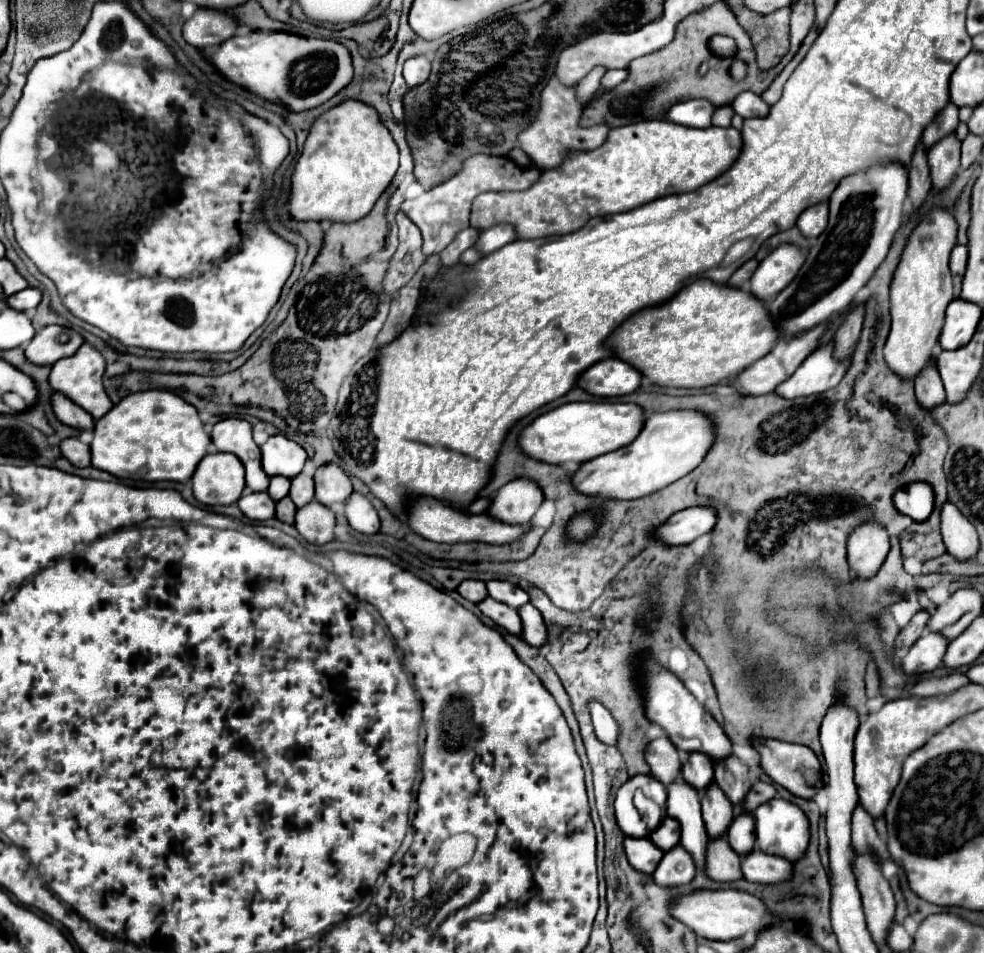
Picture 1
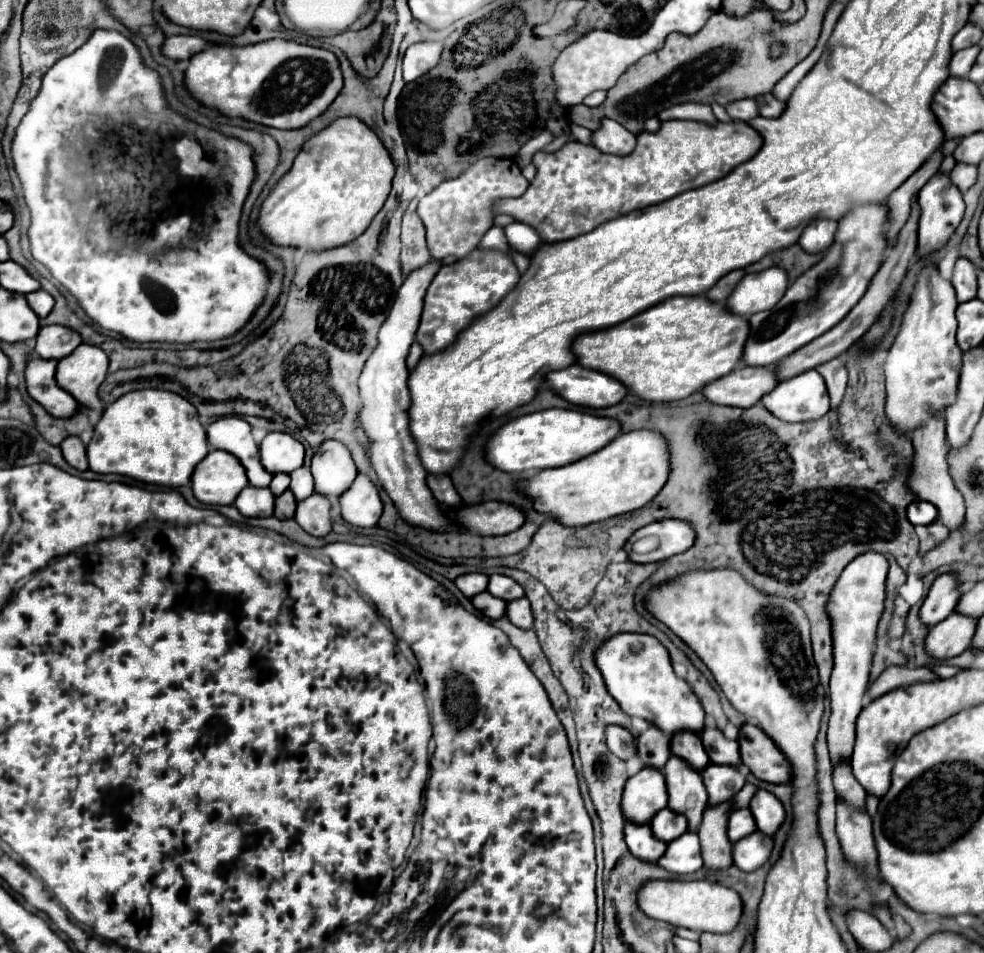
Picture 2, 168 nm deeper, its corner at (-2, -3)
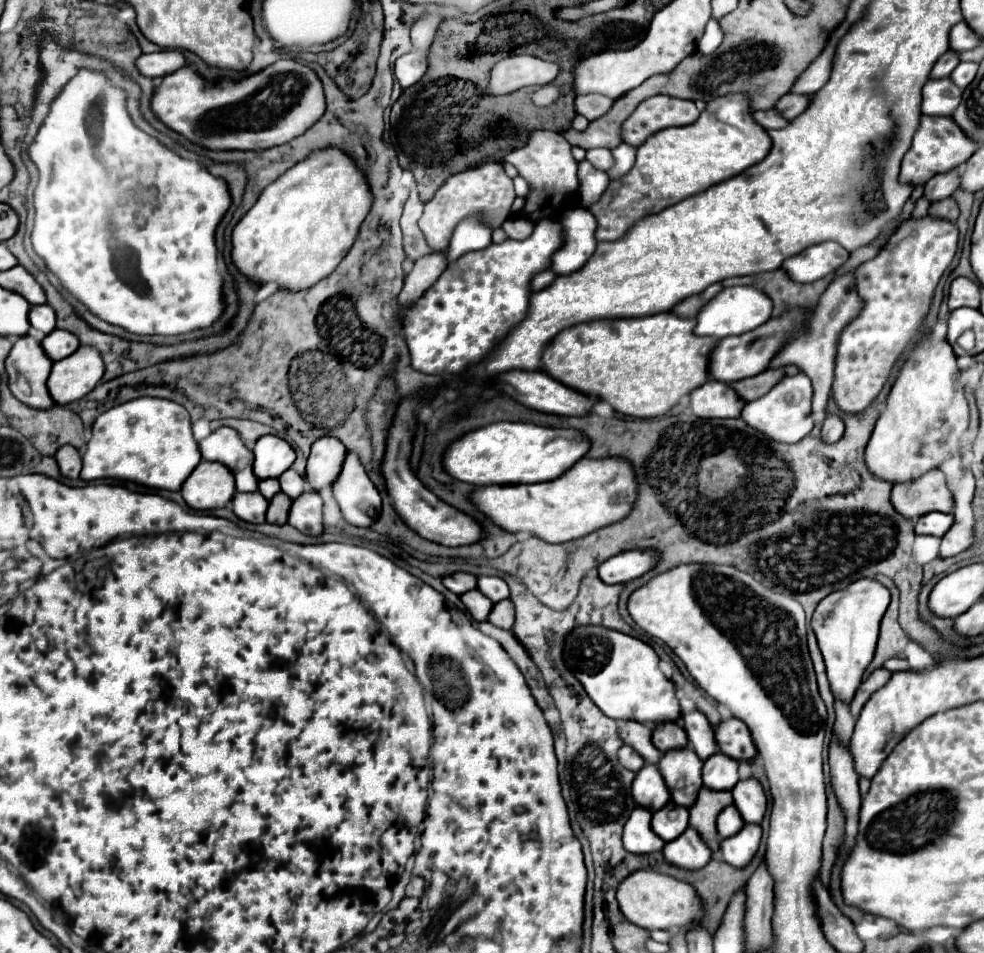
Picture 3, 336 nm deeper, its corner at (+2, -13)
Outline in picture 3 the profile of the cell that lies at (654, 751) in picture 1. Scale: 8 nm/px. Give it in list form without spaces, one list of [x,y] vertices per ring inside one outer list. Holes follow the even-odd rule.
[[[626,722],[626,728],[620,732],[620,738],[624,740],[624,744],[632,746],[646,760],[646,764],[658,764],[662,752],[652,744],[650,734],[652,726],[640,722]]]

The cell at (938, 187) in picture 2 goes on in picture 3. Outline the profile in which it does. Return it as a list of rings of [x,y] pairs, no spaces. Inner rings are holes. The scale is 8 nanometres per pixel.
[[[924,216],[920,220],[908,220],[894,232],[894,236],[884,246],[882,254],[878,254],[874,260],[864,262],[862,268],[856,270],[858,294],[864,298],[864,310],[854,322],[850,322],[844,328],[838,342],[836,378],[832,384],[832,394],[840,410],[862,412],[878,396],[884,382],[888,380],[892,364],[902,354],[902,350],[914,340],[916,330],[928,312],[934,288],[956,254],[956,244],[958,244],[958,226],[954,222],[930,216]]]

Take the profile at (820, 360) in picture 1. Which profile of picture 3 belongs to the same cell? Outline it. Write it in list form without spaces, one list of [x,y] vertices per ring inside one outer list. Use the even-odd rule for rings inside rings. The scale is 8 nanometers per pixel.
[[[796,374],[796,376],[786,376],[782,382],[778,382],[766,396],[752,400],[744,406],[742,410],[742,420],[766,434],[768,438],[776,442],[798,442],[804,436],[808,436],[814,428],[814,416],[812,416],[812,384],[806,374]]]

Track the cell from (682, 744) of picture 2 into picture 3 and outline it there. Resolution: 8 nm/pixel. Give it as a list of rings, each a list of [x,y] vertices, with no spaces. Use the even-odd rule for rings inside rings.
[[[660,724],[654,734],[652,734],[652,742],[658,750],[662,752],[668,752],[668,750],[680,750],[680,748],[686,748],[688,746],[688,738],[686,738],[686,732],[682,730],[682,726],[678,724]]]

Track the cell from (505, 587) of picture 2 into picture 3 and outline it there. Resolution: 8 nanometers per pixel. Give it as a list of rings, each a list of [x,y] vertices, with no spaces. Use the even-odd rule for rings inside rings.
[[[480,576],[478,578],[478,590],[490,598],[492,602],[500,602],[502,598],[510,598],[508,584],[502,578],[496,576]]]

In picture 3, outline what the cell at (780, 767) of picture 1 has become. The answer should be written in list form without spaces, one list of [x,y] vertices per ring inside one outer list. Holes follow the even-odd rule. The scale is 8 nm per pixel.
[[[726,720],[716,728],[716,742],[718,750],[738,762],[752,762],[758,754],[748,726],[742,724],[742,720]]]

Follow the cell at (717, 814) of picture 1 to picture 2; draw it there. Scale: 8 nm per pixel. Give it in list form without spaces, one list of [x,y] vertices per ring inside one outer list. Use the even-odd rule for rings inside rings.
[[[708,764],[702,770],[704,786],[708,790],[708,804],[718,804],[722,800],[730,800],[744,784],[744,776],[738,766],[726,766],[726,764]]]

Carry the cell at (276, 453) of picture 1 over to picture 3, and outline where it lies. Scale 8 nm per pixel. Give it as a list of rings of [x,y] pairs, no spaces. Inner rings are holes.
[[[262,436],[254,446],[254,474],[260,480],[280,478],[284,470],[292,468],[294,460],[292,446],[278,436]]]

